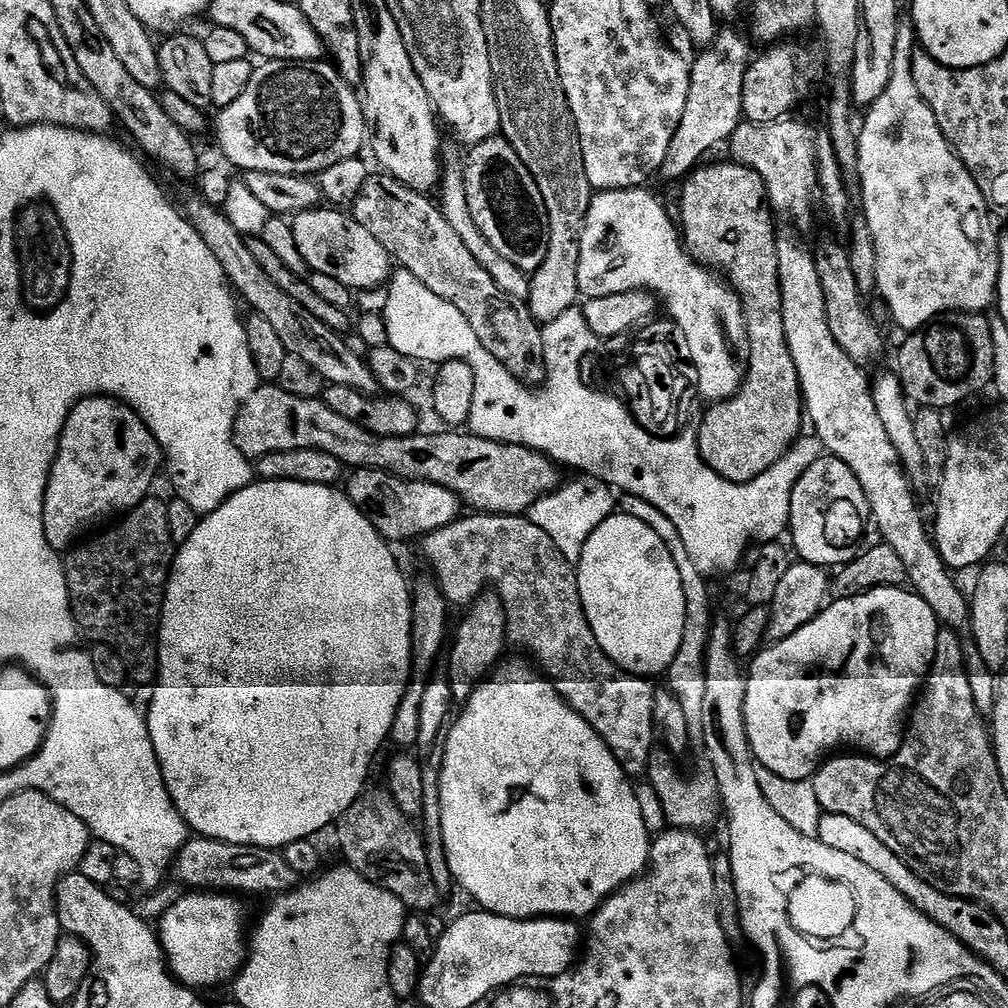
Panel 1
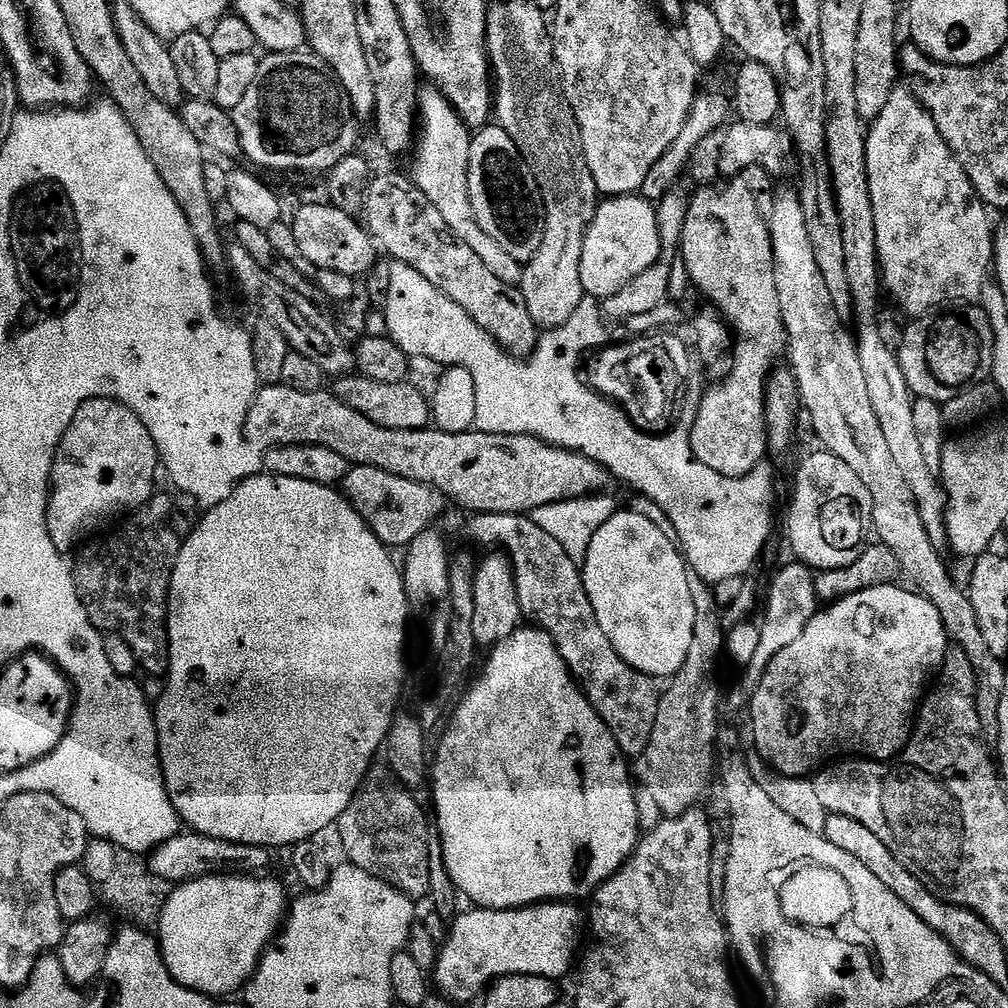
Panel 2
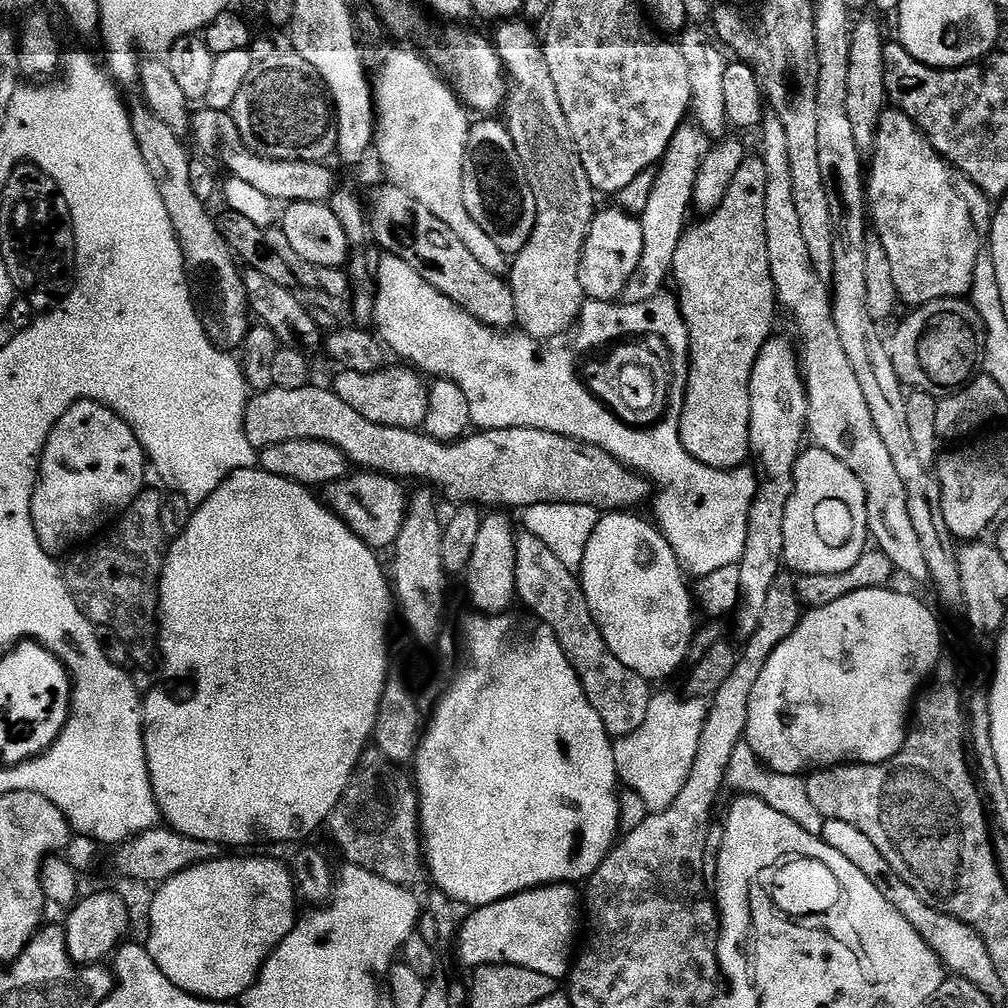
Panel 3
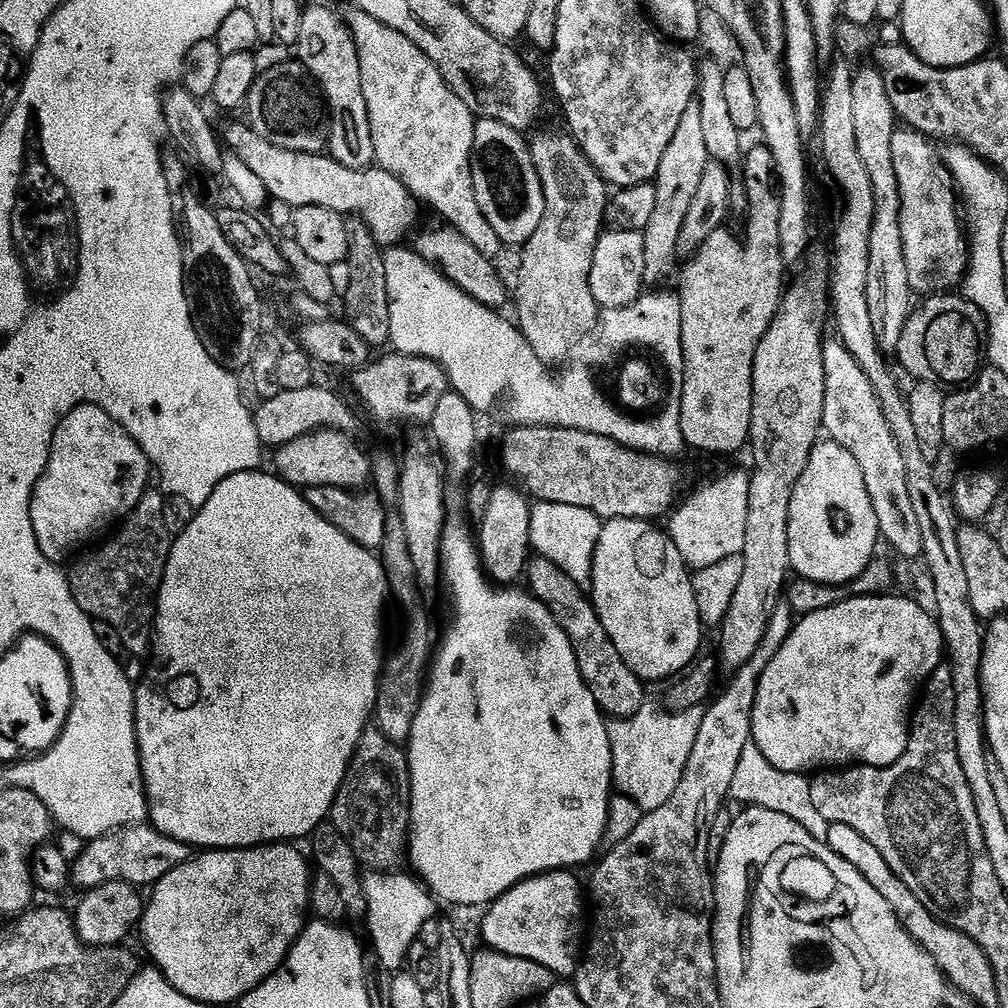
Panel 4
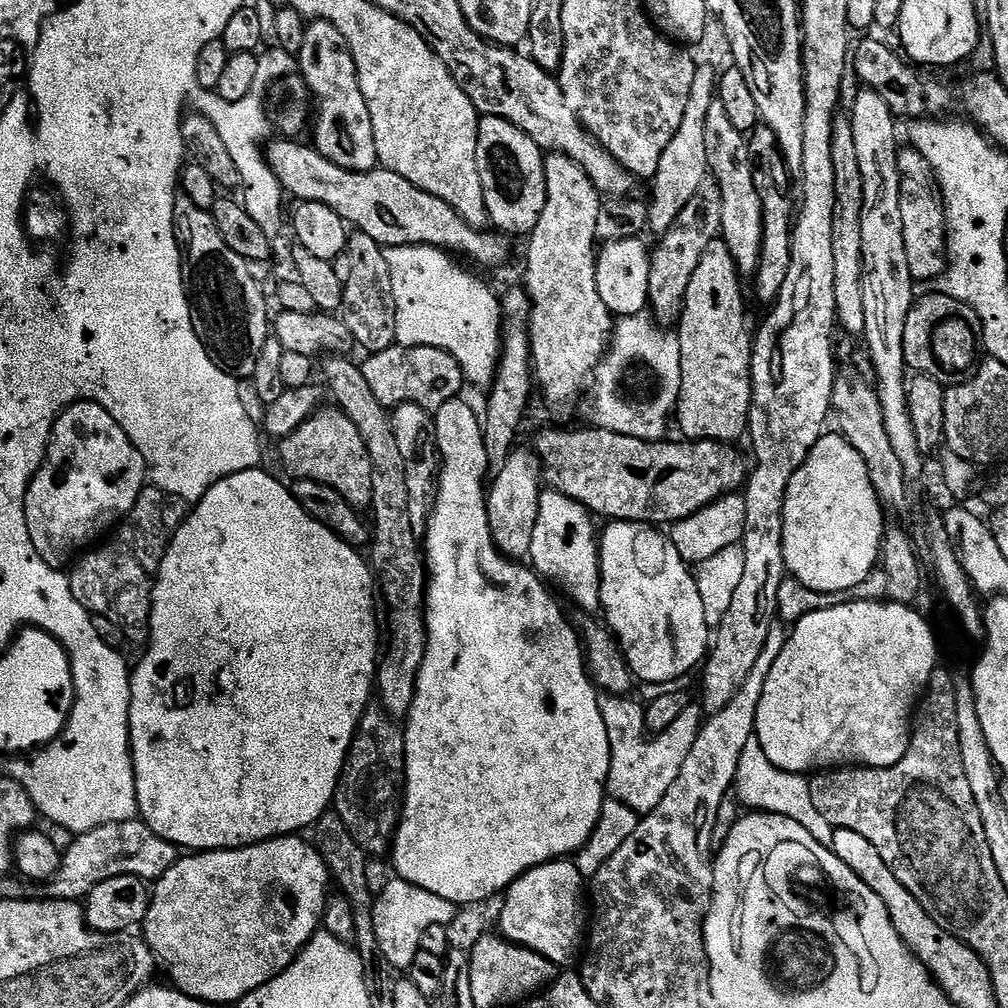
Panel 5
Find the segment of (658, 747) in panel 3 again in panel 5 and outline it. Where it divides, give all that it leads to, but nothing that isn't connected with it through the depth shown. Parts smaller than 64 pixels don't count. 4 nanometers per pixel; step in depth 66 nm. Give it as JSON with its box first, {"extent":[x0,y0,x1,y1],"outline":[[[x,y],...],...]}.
{"extent":[600,696,702,814],"outline":[[[600,696],[602,722],[606,722],[606,734],[610,738],[608,792],[618,802],[630,806],[630,810],[647,814],[656,809],[658,802],[666,798],[666,790],[674,786],[674,778],[678,778],[678,770],[682,770],[682,762],[686,762],[686,754],[690,754],[690,746],[694,746],[700,732],[702,708],[699,703],[692,702],[669,729],[644,740],[643,727],[628,724],[624,728],[624,703],[621,696]]]}

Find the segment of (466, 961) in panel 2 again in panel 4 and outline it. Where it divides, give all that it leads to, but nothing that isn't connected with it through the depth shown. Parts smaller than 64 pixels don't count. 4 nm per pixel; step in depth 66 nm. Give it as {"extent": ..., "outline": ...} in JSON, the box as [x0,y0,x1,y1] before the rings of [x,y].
{"extent":[480,870,586,978],"outline":[[[572,870],[542,872],[493,900],[480,924],[480,932],[488,943],[485,945],[494,952],[538,962],[538,966],[546,966],[557,978],[575,977],[586,944],[586,892],[580,889],[576,875]]]}

